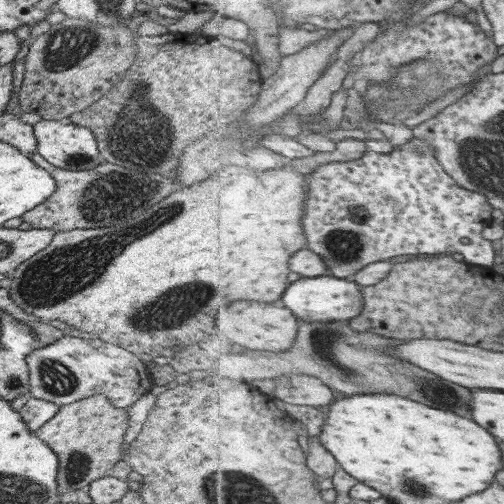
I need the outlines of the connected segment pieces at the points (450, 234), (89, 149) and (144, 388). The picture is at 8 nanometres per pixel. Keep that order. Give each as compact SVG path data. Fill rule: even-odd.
M412 138L401 146L393 146L390 153L366 150L359 159L318 166L308 180L309 202L303 224L309 248L327 260L327 272L333 277L348 279L368 265L405 254L465 254L467 246L471 248L471 242L475 242L477 258L477 261L469 262L471 265L489 268L495 265L491 242L481 236L488 229L487 203L489 220L494 206L483 193L463 188L443 168L434 148L426 140ZM465 238L471 242L465 244Z
M56 118L41 119L32 125L36 140L36 153L42 156L51 166L67 170L87 170L101 164L97 145L92 132L84 126L60 124Z
M63 335L51 344L31 349L24 361L28 369L27 395L39 400L46 400L59 407L90 396L101 395L106 396L115 408L126 408L153 387L153 383L148 379L146 365L140 361L137 355L101 339Z

